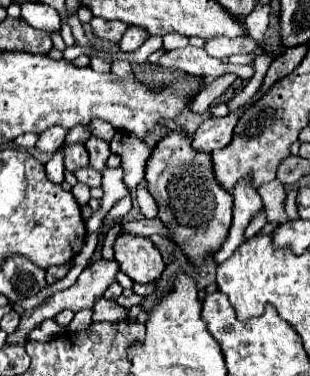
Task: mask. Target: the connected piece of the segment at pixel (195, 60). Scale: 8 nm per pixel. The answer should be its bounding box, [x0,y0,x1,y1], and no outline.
[159,46,255,81]

